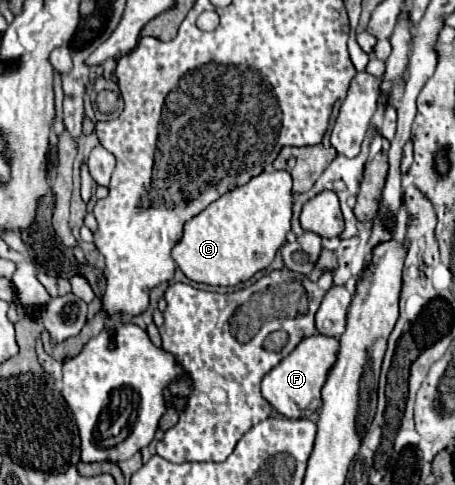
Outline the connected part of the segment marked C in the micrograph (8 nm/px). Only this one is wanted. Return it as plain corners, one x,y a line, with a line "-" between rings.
263,171
187,221
183,237
171,253
183,275
205,285
239,285
269,267
291,231
291,181
287,171

